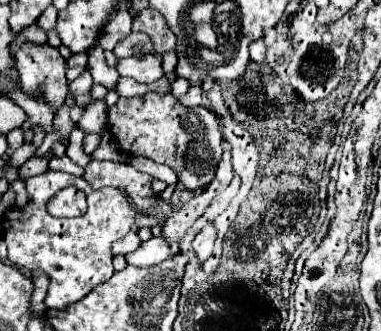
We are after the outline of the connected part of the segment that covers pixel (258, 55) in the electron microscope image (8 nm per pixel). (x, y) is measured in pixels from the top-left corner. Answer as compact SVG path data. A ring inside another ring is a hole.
M259 38L259 40L255 40L251 46L249 46L249 50L251 50L251 60L253 62L265 62L265 42L263 42L263 38Z

